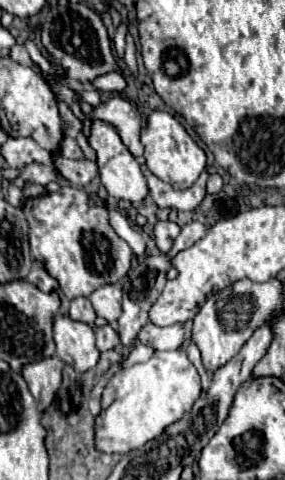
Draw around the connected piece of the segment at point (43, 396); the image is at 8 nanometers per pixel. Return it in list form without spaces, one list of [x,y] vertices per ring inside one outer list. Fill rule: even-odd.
[[[57,357],[41,359],[37,363],[23,367],[23,377],[29,385],[31,395],[39,403],[39,411],[43,411],[51,405],[51,401],[61,385],[61,371],[63,371],[63,363]]]

